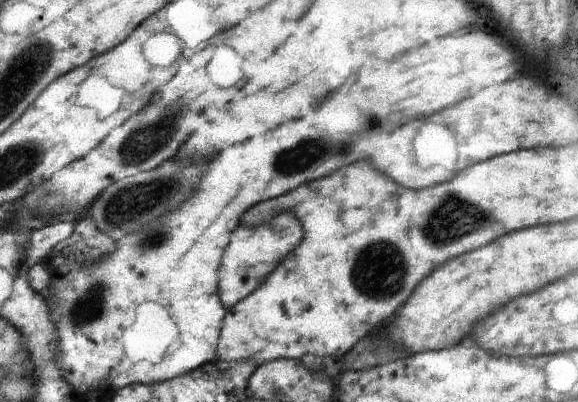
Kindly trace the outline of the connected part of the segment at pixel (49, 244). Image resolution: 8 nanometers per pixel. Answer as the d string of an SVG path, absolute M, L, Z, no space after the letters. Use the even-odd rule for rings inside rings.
M66 219L48 224L39 230L34 230L30 235L30 243L27 251L27 264L32 267L38 263L46 262L50 251L58 245L62 240L72 235L74 229L72 220Z

